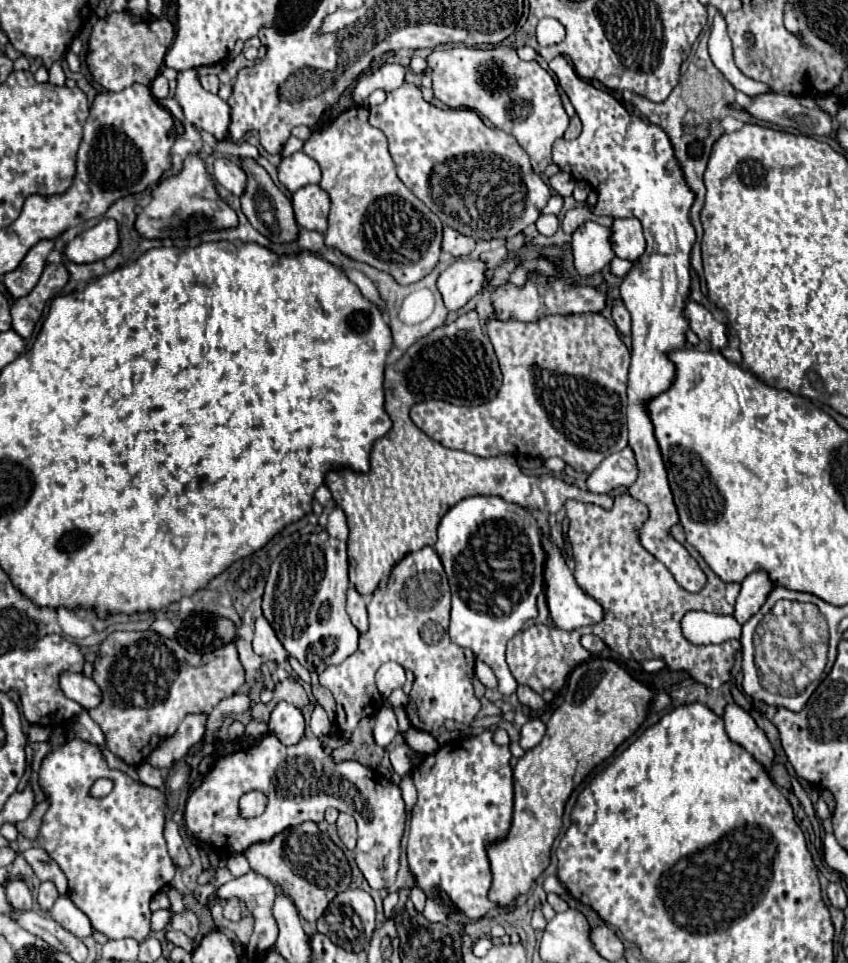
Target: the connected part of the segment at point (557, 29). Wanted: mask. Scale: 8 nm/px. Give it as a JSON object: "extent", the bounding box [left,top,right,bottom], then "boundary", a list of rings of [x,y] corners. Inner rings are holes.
{"extent":[537,19,565,41],"boundary":[[[541,19],[537,25],[537,41],[563,41],[565,27],[557,19]]]}

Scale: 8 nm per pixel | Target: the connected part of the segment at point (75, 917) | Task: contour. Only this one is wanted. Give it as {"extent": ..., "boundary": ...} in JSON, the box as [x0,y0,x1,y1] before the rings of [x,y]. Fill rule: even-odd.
{"extent":[51,895,93,937],"boundary":[[[59,895],[51,909],[51,917],[67,931],[71,931],[77,937],[89,937],[93,933],[89,917],[75,907],[75,903],[67,895]]]}

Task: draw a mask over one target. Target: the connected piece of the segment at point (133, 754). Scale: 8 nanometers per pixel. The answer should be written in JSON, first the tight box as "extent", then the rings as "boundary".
{"extent":[89,631,245,767],"boundary":[[[115,631],[107,635],[107,639],[101,643],[101,649],[93,663],[93,681],[101,689],[101,703],[95,709],[89,709],[89,715],[105,735],[103,747],[117,755],[123,763],[137,767],[163,739],[175,733],[177,725],[185,719],[185,715],[209,715],[221,699],[235,695],[237,689],[241,689],[241,685],[245,683],[245,673],[237,657],[235,643],[223,645],[221,649],[207,655],[191,655],[175,639],[167,639],[155,631]]]}

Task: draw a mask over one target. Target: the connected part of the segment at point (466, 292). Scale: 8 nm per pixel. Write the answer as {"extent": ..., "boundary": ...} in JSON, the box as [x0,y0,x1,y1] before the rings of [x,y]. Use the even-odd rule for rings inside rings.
{"extent":[437,259,487,311],"boundary":[[[459,259],[449,265],[437,279],[437,287],[443,295],[449,311],[459,311],[469,299],[473,299],[487,283],[487,263],[483,259]]]}

